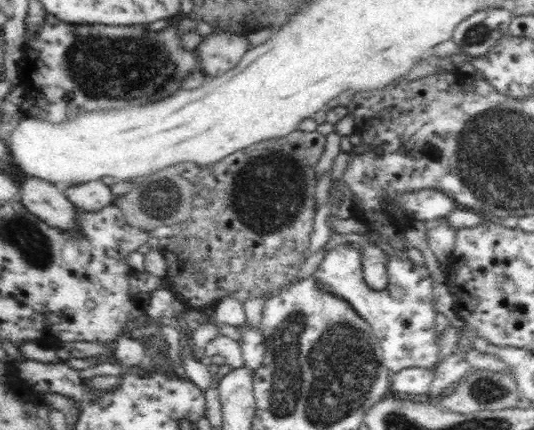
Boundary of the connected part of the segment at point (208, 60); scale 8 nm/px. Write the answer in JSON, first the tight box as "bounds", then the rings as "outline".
{"bounds":[197,31,250,77],"outline":[[[217,31],[205,36],[197,47],[203,74],[217,77],[235,68],[250,47],[243,34]]]}

